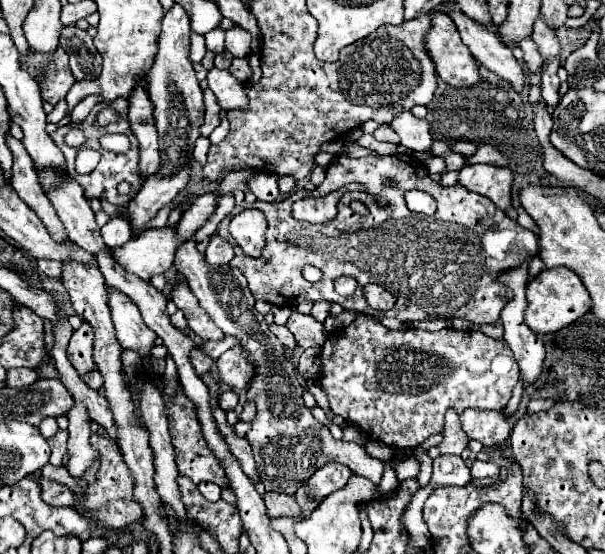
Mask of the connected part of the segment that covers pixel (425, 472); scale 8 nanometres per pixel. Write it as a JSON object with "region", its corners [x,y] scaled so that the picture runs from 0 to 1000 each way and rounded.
{"region":[[[688,809],[681,812],[681,819],[684,819],[684,823],[688,823],[691,830],[694,830],[694,852],[691,852],[691,870],[694,870],[694,874],[704,874],[704,870],[711,866],[711,859],[714,859],[714,827],[711,827],[707,819],[701,819],[701,816],[698,816],[694,823],[691,823],[691,812],[688,812]]]}

